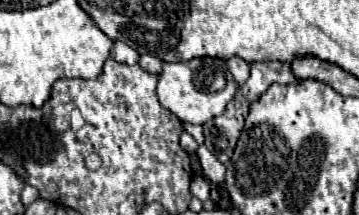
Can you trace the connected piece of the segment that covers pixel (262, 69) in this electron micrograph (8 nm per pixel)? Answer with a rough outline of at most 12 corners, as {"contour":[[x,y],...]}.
{"contour":[[282,61],[250,65],[250,77],[240,89],[254,101],[270,83],[298,81]]}

